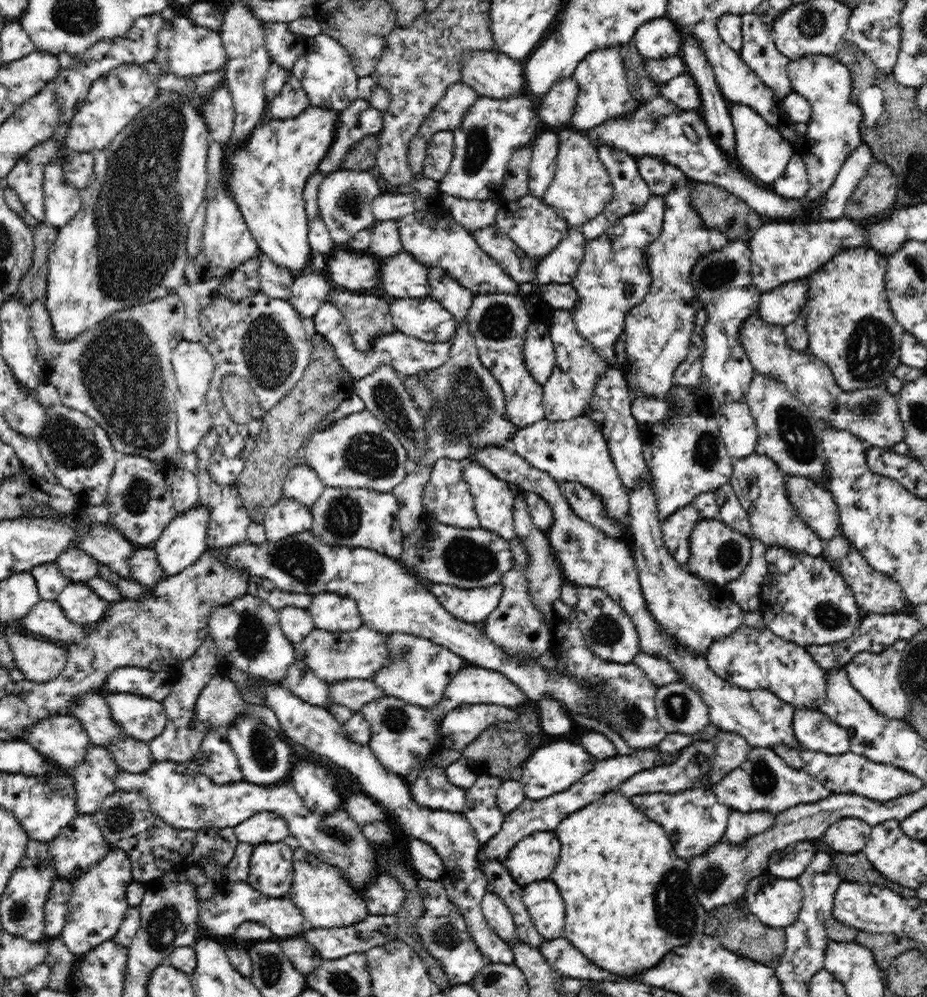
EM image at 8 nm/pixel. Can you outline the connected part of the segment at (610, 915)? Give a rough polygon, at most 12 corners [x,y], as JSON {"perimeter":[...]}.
{"perimeter":[[618,790],[553,832],[563,937],[628,981],[705,932],[686,860]]}

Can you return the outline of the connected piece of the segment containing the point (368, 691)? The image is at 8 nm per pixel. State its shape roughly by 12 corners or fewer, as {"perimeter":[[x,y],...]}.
{"perimeter":[[372,679],[330,684],[330,701],[354,713],[385,695]]}

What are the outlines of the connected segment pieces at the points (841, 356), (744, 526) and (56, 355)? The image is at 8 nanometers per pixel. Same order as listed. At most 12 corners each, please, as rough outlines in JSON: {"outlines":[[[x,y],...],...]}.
{"outlines":[[[846,248],[807,278],[810,353],[842,391],[882,388],[905,328],[887,257]],[[730,484],[714,491],[721,499],[716,518],[752,537],[748,513]],[[177,291],[68,342],[29,304],[41,377],[122,455],[174,456]]]}

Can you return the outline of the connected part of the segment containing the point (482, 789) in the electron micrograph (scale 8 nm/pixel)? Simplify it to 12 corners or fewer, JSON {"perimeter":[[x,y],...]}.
{"perimeter":[[479,776],[461,813],[482,844],[501,830],[496,793],[504,779]]}

